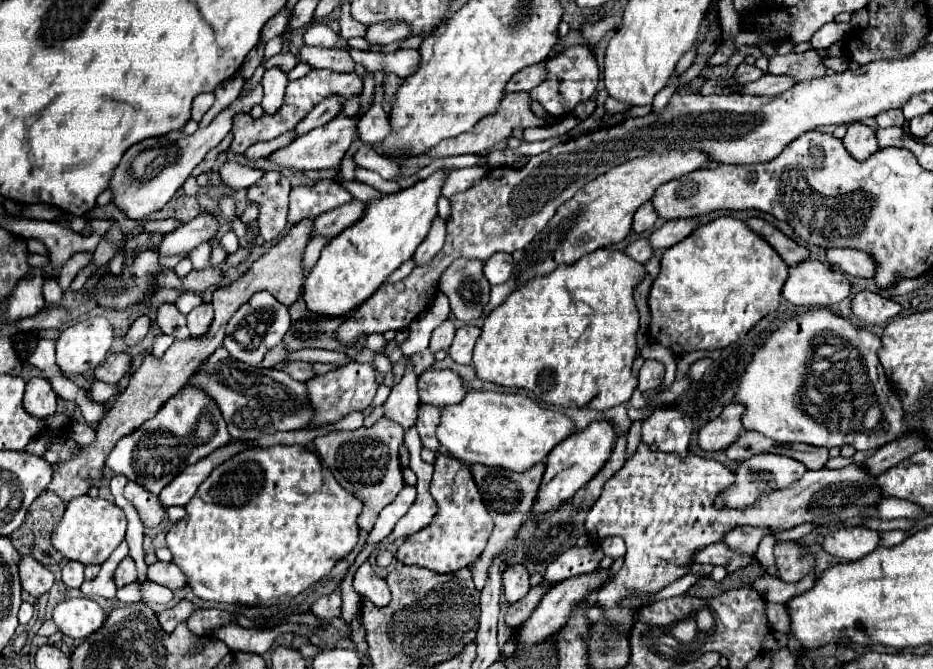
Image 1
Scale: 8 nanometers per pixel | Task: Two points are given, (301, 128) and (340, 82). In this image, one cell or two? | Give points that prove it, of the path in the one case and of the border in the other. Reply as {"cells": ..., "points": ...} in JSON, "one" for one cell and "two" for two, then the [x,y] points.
{"cells":"two","points":[[295,130],[296,125],[302,119],[305,119],[308,113],[326,97],[338,94],[343,97],[344,101]]}

